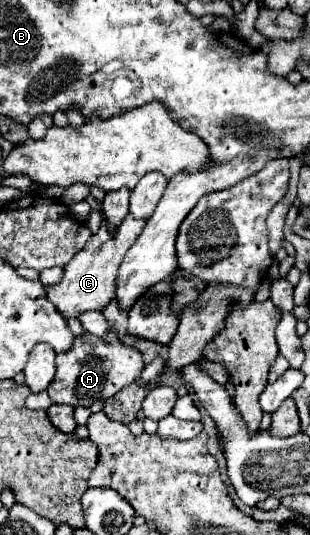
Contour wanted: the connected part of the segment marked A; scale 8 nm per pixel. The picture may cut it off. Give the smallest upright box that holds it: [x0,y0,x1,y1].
[48,332,142,406]

